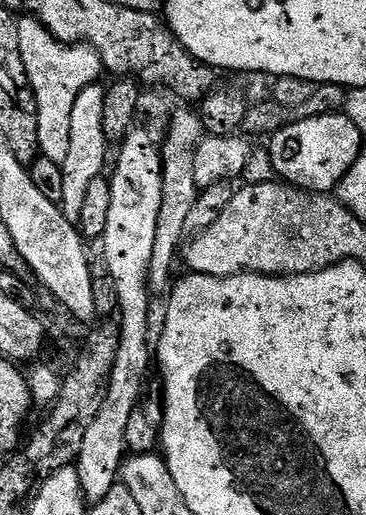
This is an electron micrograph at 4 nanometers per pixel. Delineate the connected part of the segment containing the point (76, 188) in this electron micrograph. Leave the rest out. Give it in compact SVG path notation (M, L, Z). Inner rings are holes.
M98 83L89 85L84 87L84 91L80 91L80 95L76 95L76 103L72 103L72 119L68 123L66 157L61 163L64 195L60 206L62 213L73 223L77 223L80 219L80 207L84 207L84 198L88 195L88 183L103 176L108 169L108 161L106 165L108 142L104 127L104 111L108 104L108 96L106 97L105 91L100 86Z

